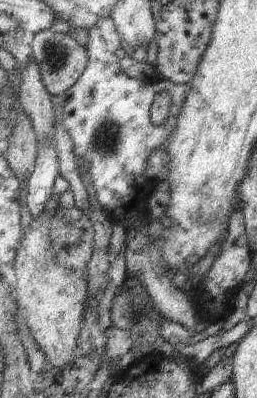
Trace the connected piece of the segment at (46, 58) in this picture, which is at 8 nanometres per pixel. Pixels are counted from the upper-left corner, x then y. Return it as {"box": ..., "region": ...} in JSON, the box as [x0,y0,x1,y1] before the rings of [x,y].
{"box":[31,31,89,96],"region":[[[41,31],[33,37],[31,43],[33,58],[42,71],[42,81],[51,96],[62,96],[66,91],[72,89],[77,81],[81,79],[89,64],[89,53],[86,46],[76,41],[73,33]]]}

